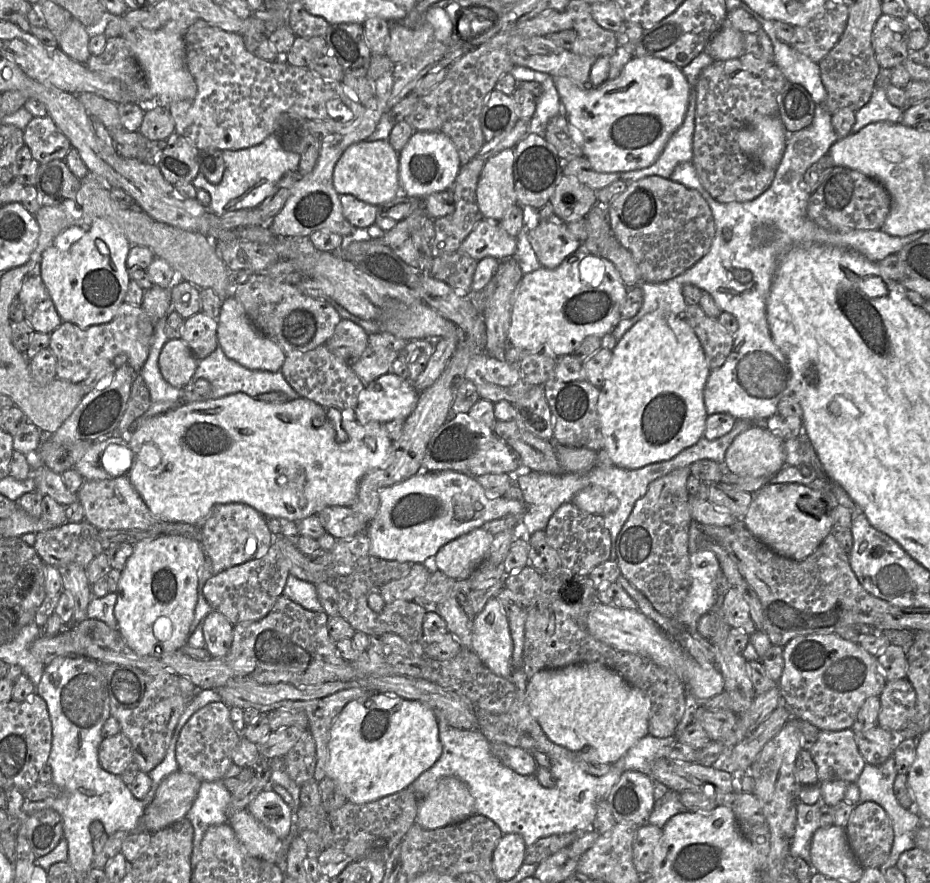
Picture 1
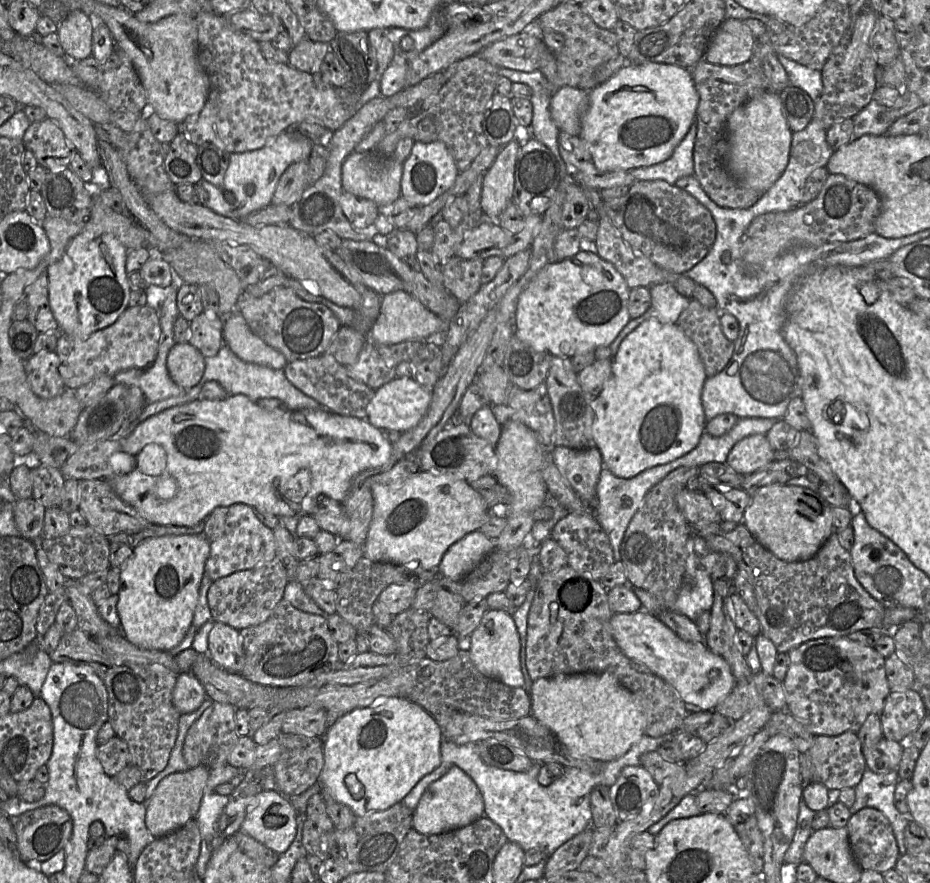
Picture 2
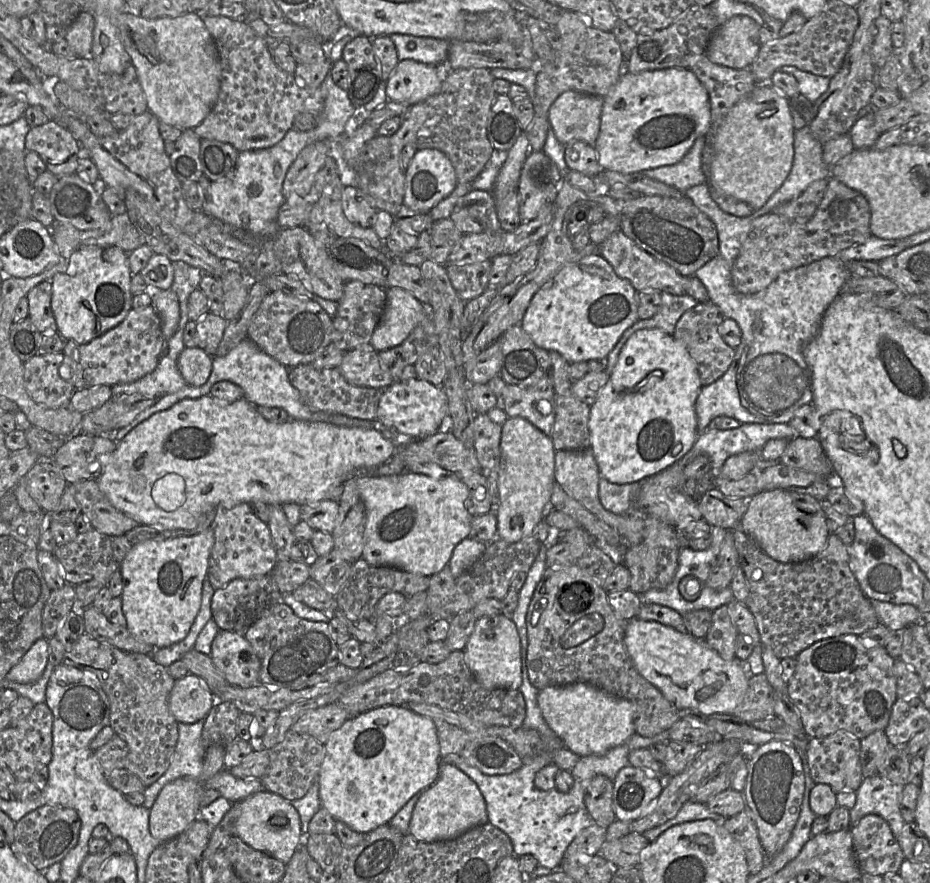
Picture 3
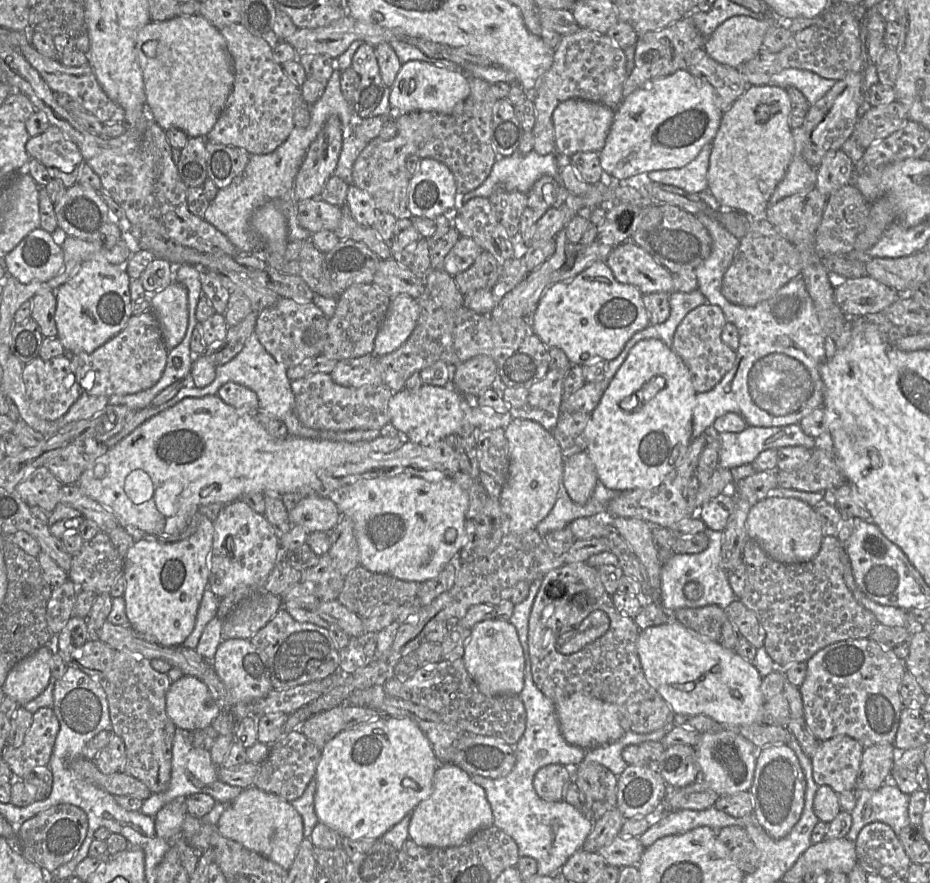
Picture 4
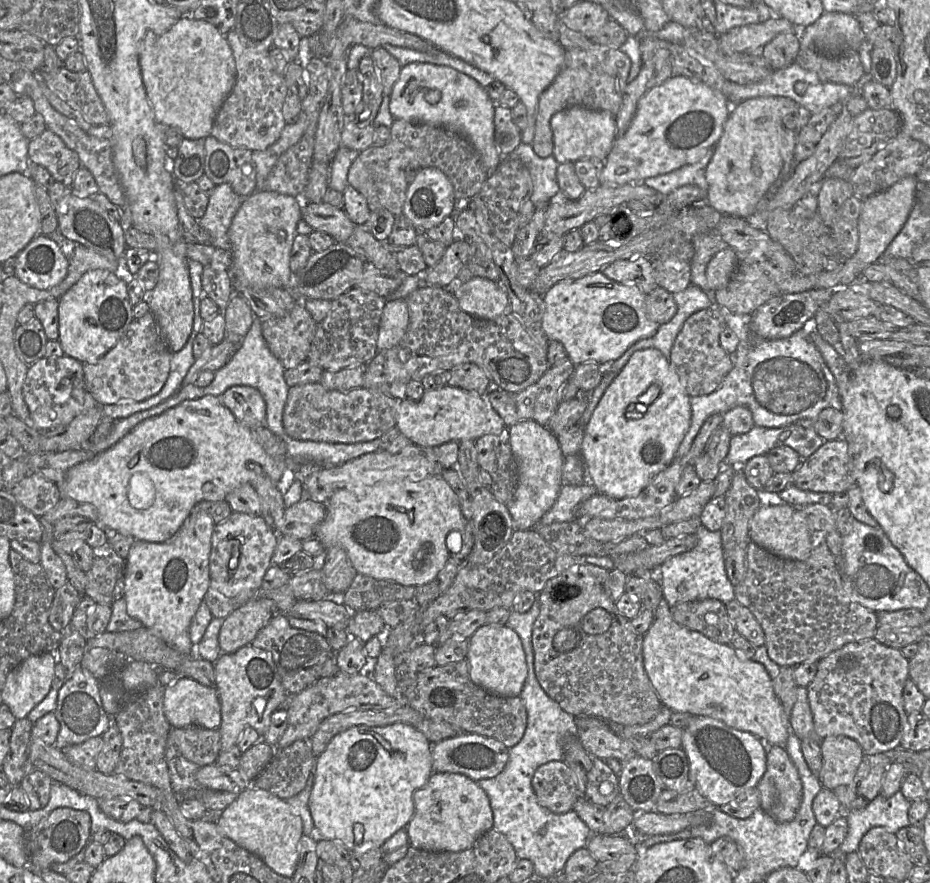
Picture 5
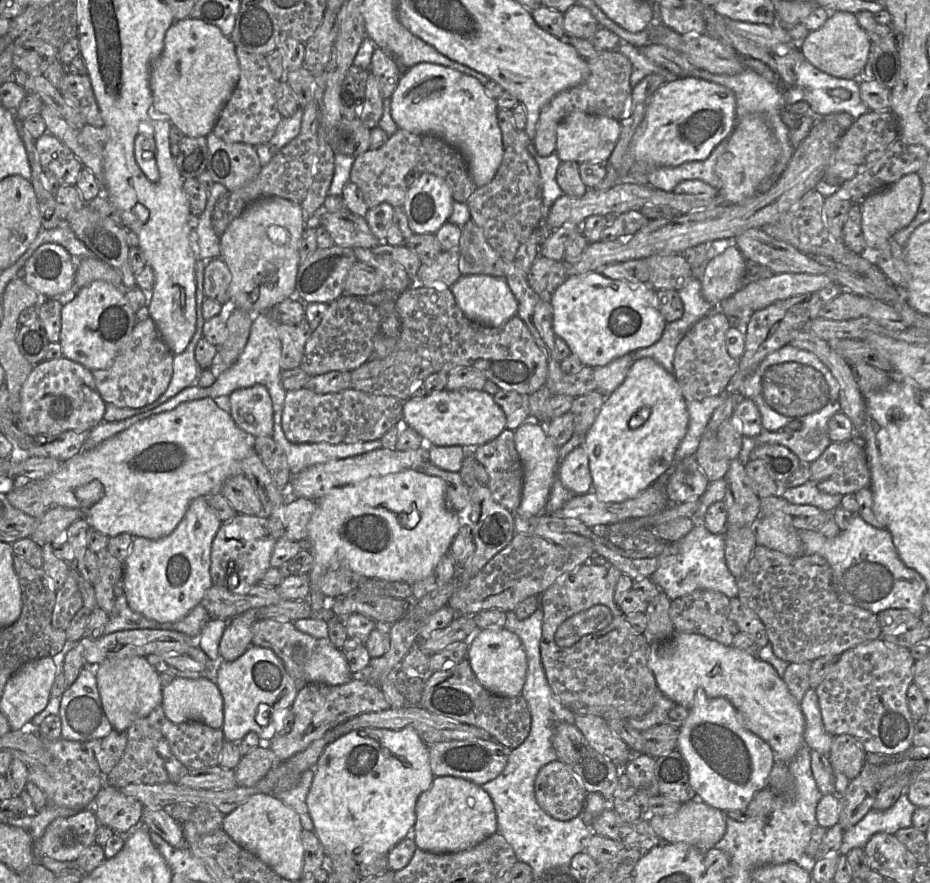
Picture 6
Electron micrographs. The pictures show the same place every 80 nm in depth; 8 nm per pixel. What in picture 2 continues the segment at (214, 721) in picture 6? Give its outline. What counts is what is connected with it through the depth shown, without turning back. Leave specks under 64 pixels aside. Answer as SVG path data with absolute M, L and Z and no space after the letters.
M192 672L178 674L172 692L172 703L181 715L197 710L206 698L207 694L203 685Z

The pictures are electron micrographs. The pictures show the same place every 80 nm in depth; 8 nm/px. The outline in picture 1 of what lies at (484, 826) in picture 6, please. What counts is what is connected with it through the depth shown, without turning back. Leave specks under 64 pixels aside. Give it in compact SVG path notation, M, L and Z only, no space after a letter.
M450 776L439 781L423 801L418 802L416 823L434 830L460 823L475 813L474 798L461 779Z

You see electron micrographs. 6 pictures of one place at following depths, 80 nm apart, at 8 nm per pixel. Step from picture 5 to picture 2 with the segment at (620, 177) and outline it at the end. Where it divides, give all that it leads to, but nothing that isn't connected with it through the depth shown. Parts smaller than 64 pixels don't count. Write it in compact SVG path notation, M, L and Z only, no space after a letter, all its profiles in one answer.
M649 62L627 64L613 77L589 91L589 107L581 119L580 139L591 153L596 169L631 171L667 160L696 120L699 94L690 69Z

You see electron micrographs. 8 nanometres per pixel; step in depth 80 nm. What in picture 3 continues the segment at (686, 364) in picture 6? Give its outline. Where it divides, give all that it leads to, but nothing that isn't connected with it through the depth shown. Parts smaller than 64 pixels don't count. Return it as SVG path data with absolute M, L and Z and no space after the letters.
M712 302L698 303L687 310L678 320L673 337L680 341L695 361L702 386L707 386L718 380L733 361L735 349L722 338L719 327L725 316Z

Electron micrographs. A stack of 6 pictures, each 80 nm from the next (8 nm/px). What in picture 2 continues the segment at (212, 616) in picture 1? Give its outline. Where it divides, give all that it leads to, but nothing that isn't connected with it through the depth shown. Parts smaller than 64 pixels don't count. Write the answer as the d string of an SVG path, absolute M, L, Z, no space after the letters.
M215 622L208 635L207 655L222 669L239 674L245 663L239 631L227 624Z

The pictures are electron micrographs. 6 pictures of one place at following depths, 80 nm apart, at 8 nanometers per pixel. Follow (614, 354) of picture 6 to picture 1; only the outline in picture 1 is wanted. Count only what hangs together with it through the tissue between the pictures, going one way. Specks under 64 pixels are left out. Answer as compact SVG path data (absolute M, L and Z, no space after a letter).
M581 242L581 246L556 268L541 267L522 276L513 293L508 345L555 358L573 354L588 336L594 335L602 338L612 333L622 319L620 307L626 295L627 287L613 263L598 253L590 253L584 242Z

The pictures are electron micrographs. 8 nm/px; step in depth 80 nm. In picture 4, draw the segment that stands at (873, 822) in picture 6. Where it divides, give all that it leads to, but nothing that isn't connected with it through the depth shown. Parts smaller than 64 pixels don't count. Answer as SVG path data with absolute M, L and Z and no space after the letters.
M890 781L885 782L877 790L858 791L855 807L850 812L852 824L845 837L855 842L861 829L872 822L887 824L898 837L901 830L910 824L908 816L909 796L910 795L901 792L898 787Z

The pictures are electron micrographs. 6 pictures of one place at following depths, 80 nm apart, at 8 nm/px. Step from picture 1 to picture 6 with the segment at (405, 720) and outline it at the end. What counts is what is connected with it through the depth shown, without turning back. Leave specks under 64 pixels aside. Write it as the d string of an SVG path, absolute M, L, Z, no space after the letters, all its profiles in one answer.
M411 728L358 729L329 744L315 766L315 775L306 797L313 831L325 854L351 853L357 864L370 863L381 854L387 855L409 832L412 833L418 797L431 787L434 777L430 767L429 746Z

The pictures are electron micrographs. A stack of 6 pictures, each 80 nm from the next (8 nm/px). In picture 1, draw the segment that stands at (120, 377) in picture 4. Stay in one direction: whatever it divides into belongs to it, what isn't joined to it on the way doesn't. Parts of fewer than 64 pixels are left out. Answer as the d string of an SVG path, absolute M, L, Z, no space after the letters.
M125 302L108 323L80 328L73 323L62 321L50 333L49 343L49 348L56 357L57 378L71 383L82 383L99 363L112 362L120 354L126 355L127 363L139 372L148 358L154 331L155 327L141 306Z

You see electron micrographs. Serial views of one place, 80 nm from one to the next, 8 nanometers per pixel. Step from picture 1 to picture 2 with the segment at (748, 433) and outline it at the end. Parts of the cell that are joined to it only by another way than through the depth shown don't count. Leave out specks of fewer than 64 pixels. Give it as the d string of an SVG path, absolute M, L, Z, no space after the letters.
M750 435L733 446L726 464L736 473L749 475L771 463L774 454L766 435Z

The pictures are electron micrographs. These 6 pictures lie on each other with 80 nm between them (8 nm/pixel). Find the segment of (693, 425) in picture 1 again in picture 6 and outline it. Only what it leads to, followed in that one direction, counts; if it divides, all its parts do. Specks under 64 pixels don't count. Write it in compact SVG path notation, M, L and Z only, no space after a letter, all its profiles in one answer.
M650 357L635 360L623 383L607 396L580 445L589 458L597 498L619 503L644 492L670 467L688 424L686 399L675 376Z

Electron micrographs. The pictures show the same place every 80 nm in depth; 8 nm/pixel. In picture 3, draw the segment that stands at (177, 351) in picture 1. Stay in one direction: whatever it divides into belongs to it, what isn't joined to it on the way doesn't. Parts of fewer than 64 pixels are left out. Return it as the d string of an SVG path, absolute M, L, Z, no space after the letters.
M198 347L182 350L177 366L187 385L200 387L206 383L212 370L212 358Z

